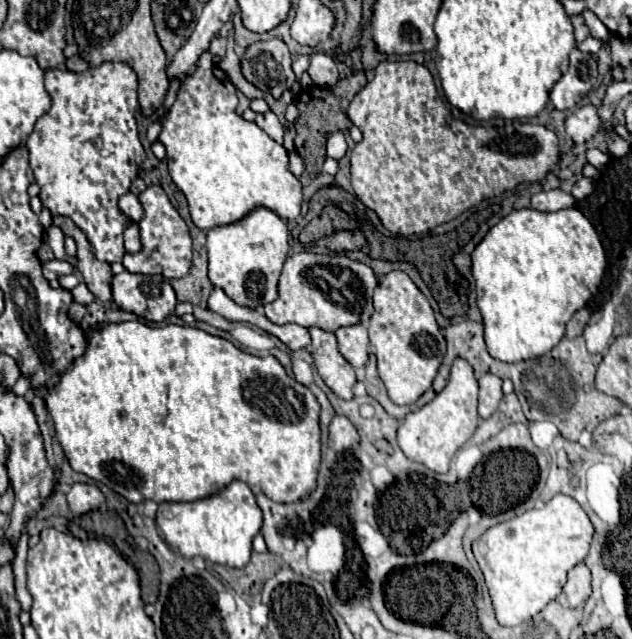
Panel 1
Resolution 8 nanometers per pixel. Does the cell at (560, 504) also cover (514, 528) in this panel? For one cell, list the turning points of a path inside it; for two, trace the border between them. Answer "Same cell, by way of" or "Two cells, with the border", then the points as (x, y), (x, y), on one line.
Same cell, by way of (536, 520)

